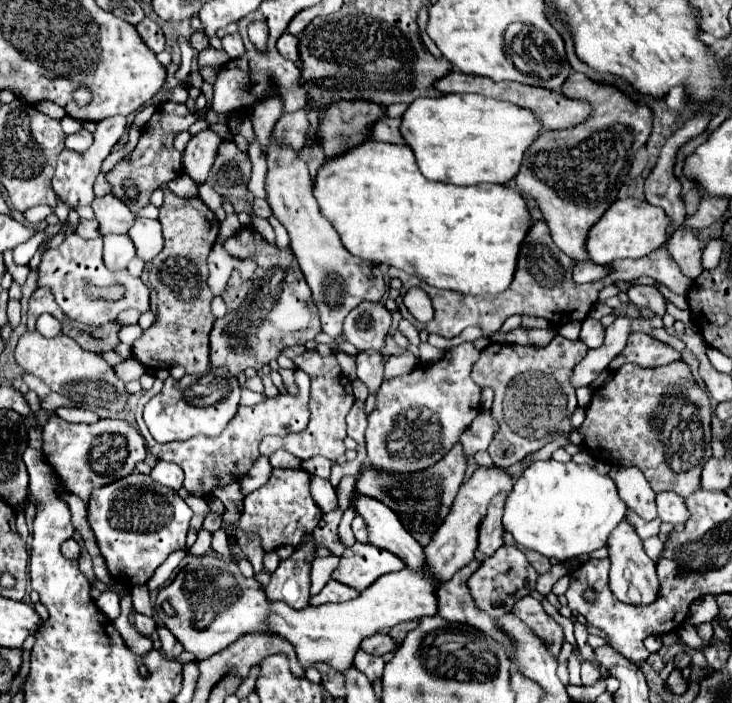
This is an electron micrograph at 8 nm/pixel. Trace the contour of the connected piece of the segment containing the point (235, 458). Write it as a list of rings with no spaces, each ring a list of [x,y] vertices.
[[[296,369],[294,371],[294,379],[296,379],[296,387],[298,387],[298,395],[290,395],[280,393],[276,397],[266,397],[262,403],[252,405],[252,407],[240,407],[236,417],[228,423],[228,427],[218,435],[218,437],[204,437],[198,435],[194,439],[186,439],[186,441],[172,441],[172,443],[158,443],[152,439],[140,411],[144,409],[144,405],[162,391],[164,383],[160,379],[154,381],[154,387],[148,389],[140,401],[138,401],[138,409],[136,409],[136,421],[138,421],[138,429],[142,433],[142,437],[146,439],[146,445],[150,449],[150,453],[158,459],[164,461],[172,461],[176,465],[180,465],[184,469],[184,487],[188,491],[192,491],[198,497],[206,497],[210,495],[210,491],[214,487],[220,485],[228,485],[234,479],[240,479],[254,463],[254,459],[258,459],[258,445],[262,441],[262,437],[266,435],[290,435],[290,433],[300,433],[308,427],[308,419],[310,419],[310,409],[308,409],[308,397],[310,397],[310,377]]]

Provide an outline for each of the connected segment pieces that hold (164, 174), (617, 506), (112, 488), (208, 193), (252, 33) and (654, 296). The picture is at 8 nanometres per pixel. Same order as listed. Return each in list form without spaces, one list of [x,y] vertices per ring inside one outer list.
[[[176,101],[164,103],[162,107],[156,109],[156,113],[148,121],[148,125],[142,129],[142,135],[140,135],[140,141],[138,141],[134,153],[128,159],[122,159],[106,175],[112,185],[112,193],[120,201],[124,201],[134,213],[150,203],[150,195],[154,193],[154,189],[158,189],[160,185],[166,185],[168,181],[182,175],[182,153],[178,153],[174,149],[172,141],[174,141],[176,133],[186,131],[200,115],[202,113],[198,113],[198,115],[190,113],[184,103],[176,103]]]
[[[534,461],[514,483],[506,499],[504,527],[514,535],[518,545],[538,551],[546,557],[566,561],[584,553],[592,553],[606,545],[608,535],[626,517],[626,503],[620,499],[616,483],[608,475],[600,475],[596,467]]]
[[[136,471],[126,479],[94,489],[88,509],[88,523],[96,535],[106,567],[112,577],[124,577],[114,581],[126,587],[148,583],[172,551],[184,549],[192,519],[192,509],[176,491],[154,483],[150,475],[140,475]]]
[[[208,185],[198,187],[198,191],[200,191],[200,199],[210,207],[210,211],[212,211],[220,221],[224,221],[224,219],[226,219],[226,213],[224,213],[224,209],[222,209],[222,197],[220,197],[212,187],[208,187]]]
[[[250,23],[250,27],[248,27],[248,37],[250,37],[250,41],[254,43],[254,47],[256,47],[260,53],[266,53],[266,39],[268,39],[266,25]]]
[[[632,285],[628,289],[628,297],[636,307],[650,309],[654,315],[660,315],[660,317],[666,315],[666,299],[652,285]]]

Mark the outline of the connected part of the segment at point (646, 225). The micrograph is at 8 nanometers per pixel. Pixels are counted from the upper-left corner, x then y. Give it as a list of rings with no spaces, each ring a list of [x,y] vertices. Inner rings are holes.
[[[620,199],[602,215],[602,219],[588,233],[588,255],[594,263],[612,263],[616,259],[638,259],[668,243],[670,219],[660,207],[638,199]]]

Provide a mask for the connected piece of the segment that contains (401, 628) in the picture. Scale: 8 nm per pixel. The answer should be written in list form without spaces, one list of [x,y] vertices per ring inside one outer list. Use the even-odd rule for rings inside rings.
[[[408,621],[408,623],[400,623],[400,625],[396,625],[396,627],[392,627],[390,631],[388,631],[388,635],[394,639],[394,643],[396,645],[400,645],[402,641],[404,641],[404,637],[406,637],[406,633],[408,631],[412,631],[414,627],[418,625],[418,621]]]

